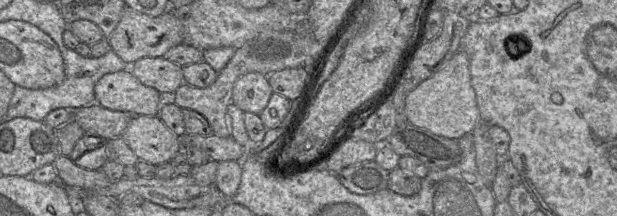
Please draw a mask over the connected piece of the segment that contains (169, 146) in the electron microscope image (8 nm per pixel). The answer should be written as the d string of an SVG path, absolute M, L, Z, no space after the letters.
M158 116L133 117L122 137L139 159L155 166L170 162L181 151L181 138Z

